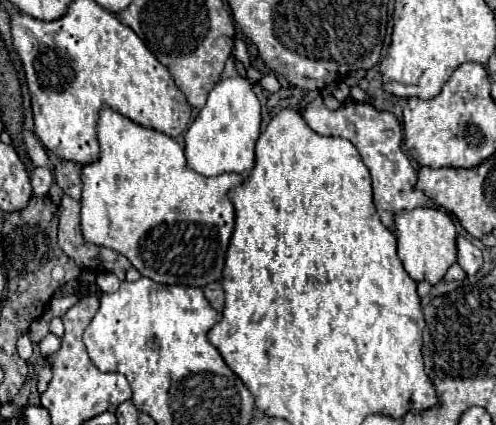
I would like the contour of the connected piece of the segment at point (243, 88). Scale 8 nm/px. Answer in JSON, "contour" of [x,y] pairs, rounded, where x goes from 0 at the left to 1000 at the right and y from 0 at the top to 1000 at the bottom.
{"contour":[[[492,179],[444,188],[423,216],[415,249],[375,306],[371,367],[379,391],[411,414],[452,405],[500,409],[512,395],[512,339],[524,315],[524,282],[524,240],[508,216],[508,198]]]}

